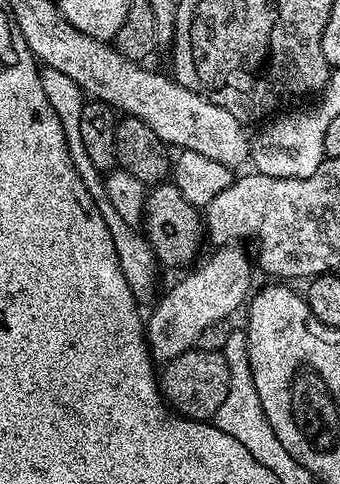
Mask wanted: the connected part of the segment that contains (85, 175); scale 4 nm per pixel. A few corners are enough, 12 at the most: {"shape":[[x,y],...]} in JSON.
{"shape":[[44,67],[39,77],[65,130],[69,158],[94,198],[140,305],[155,292],[155,252],[107,200],[104,173],[81,142],[82,88]]}

